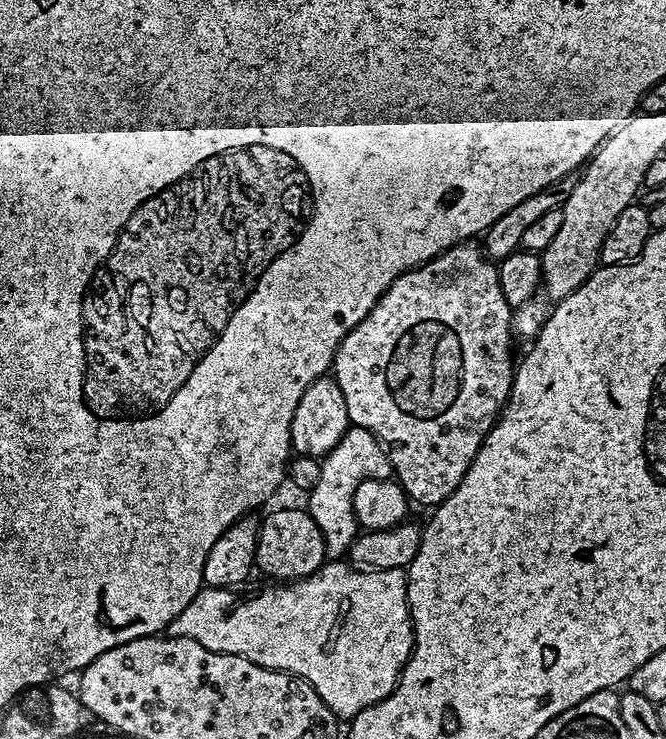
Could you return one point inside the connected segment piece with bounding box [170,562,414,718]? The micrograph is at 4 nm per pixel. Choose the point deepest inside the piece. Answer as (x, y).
(348, 631)

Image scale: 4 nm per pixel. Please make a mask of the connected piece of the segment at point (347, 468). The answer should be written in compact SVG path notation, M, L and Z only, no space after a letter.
M352 426L349 427L348 432L342 434L338 446L334 446L334 450L330 450L327 456L320 460L320 466L321 474L318 484L306 496L308 498L306 511L314 518L314 522L318 522L318 530L322 530L325 553L329 557L340 558L347 553L348 548L358 535L358 523L355 514L352 512L355 490L368 479L389 479L393 475L392 464L388 460L388 453L384 445L374 438L374 434L370 434L365 428Z

